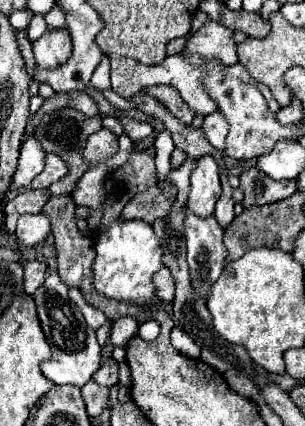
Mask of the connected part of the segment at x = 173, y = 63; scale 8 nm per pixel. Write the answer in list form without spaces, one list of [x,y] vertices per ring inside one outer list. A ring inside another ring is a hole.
[[[175,54],[167,56],[162,64],[143,65],[128,56],[108,56],[110,58],[110,76],[112,76],[112,90],[122,96],[122,98],[132,98],[136,94],[140,94],[142,90],[150,88],[150,86],[160,86],[160,84],[168,84],[172,88],[176,88],[182,96],[182,100],[192,108],[192,112],[196,116],[210,116],[212,112],[216,112],[216,104],[212,104],[210,96],[206,96],[204,88],[202,88],[202,78],[204,72],[200,72],[200,68],[192,68],[182,56]]]

